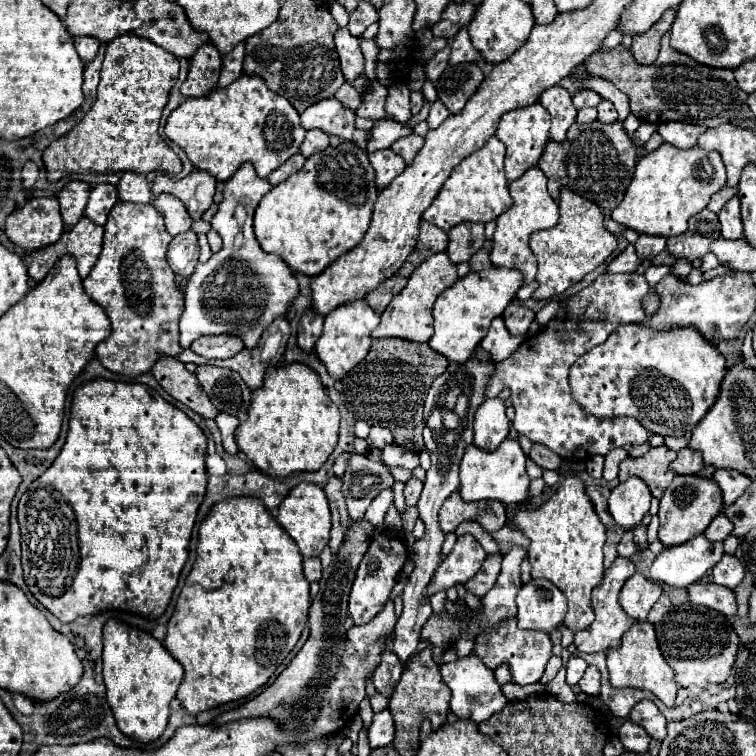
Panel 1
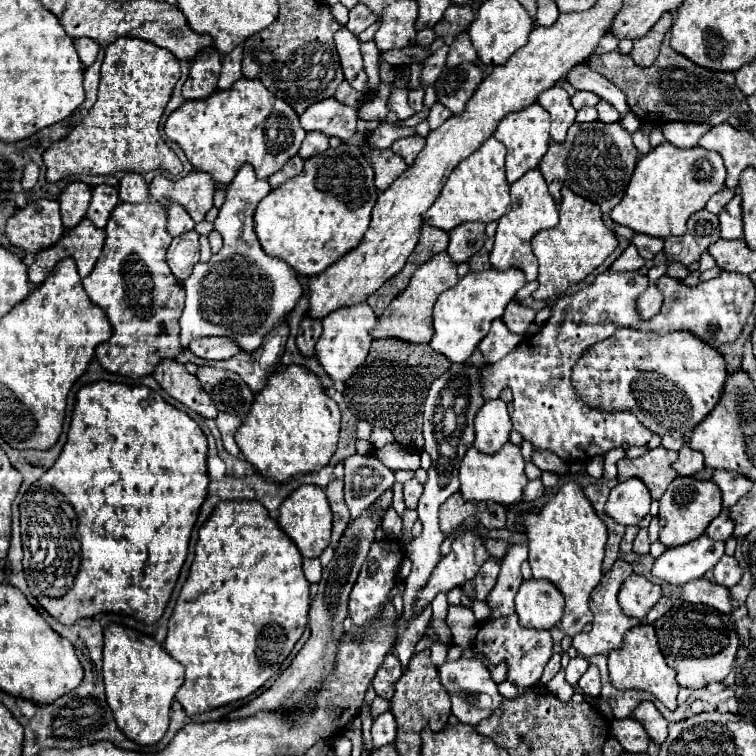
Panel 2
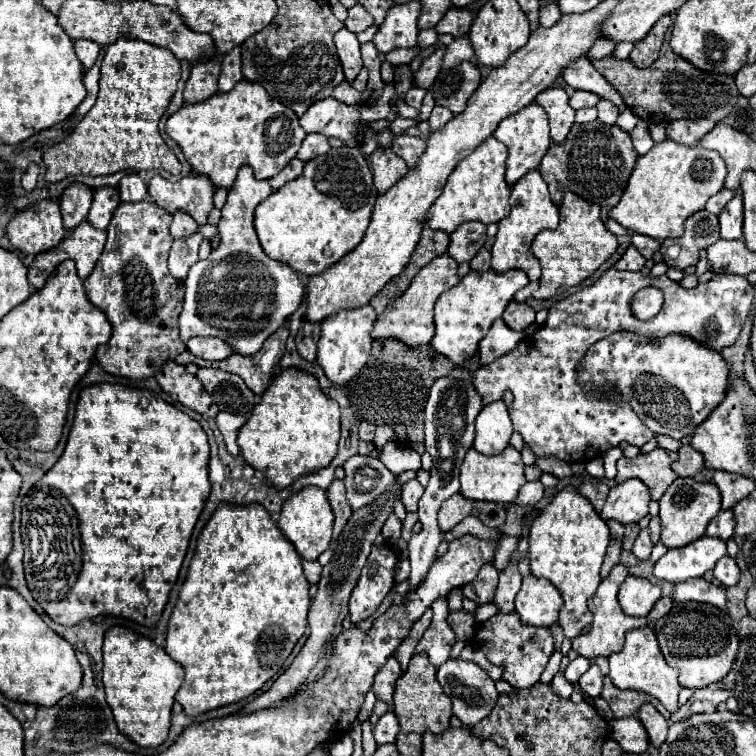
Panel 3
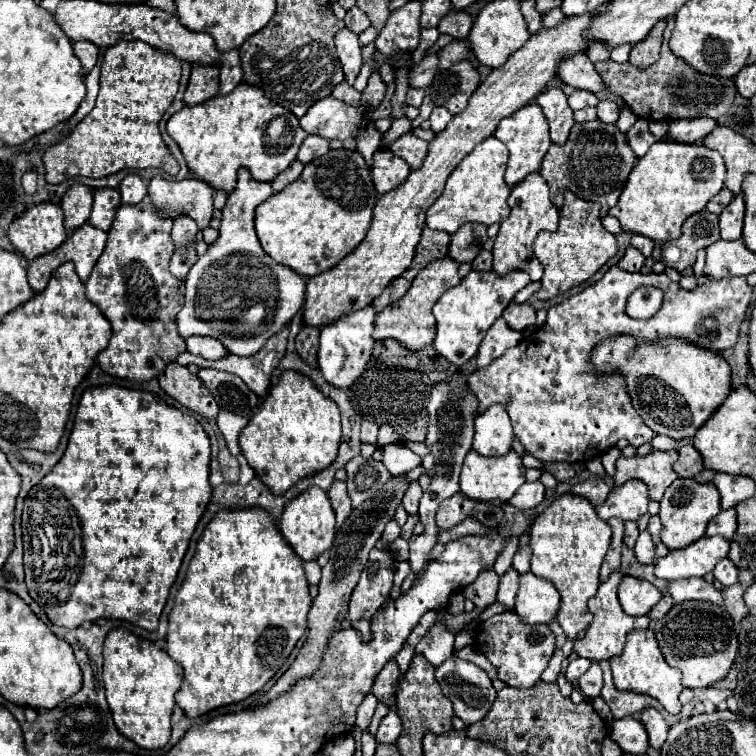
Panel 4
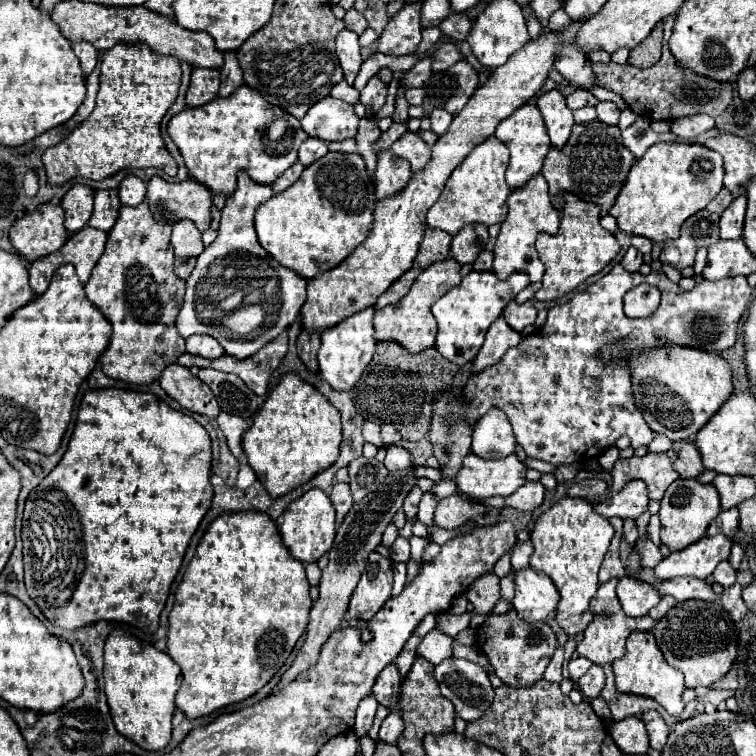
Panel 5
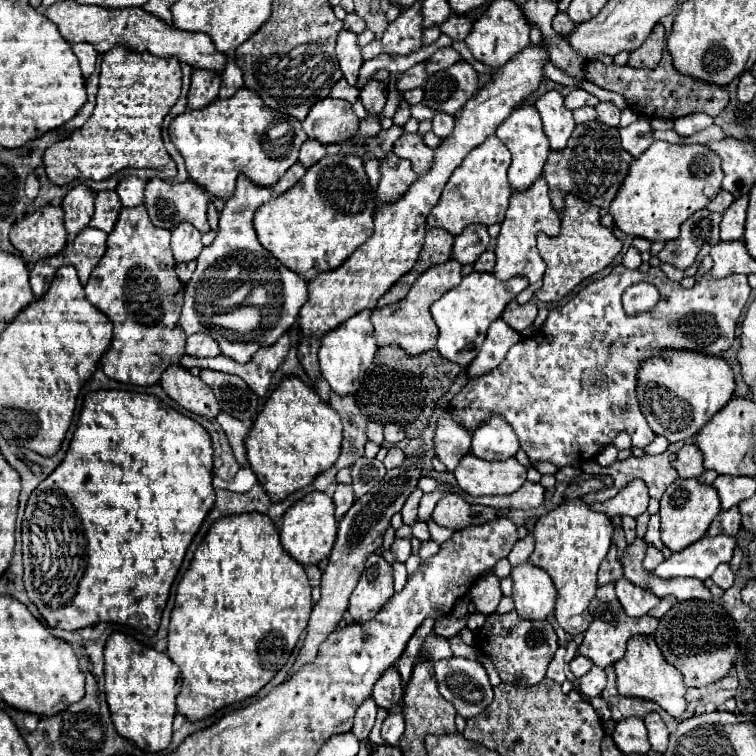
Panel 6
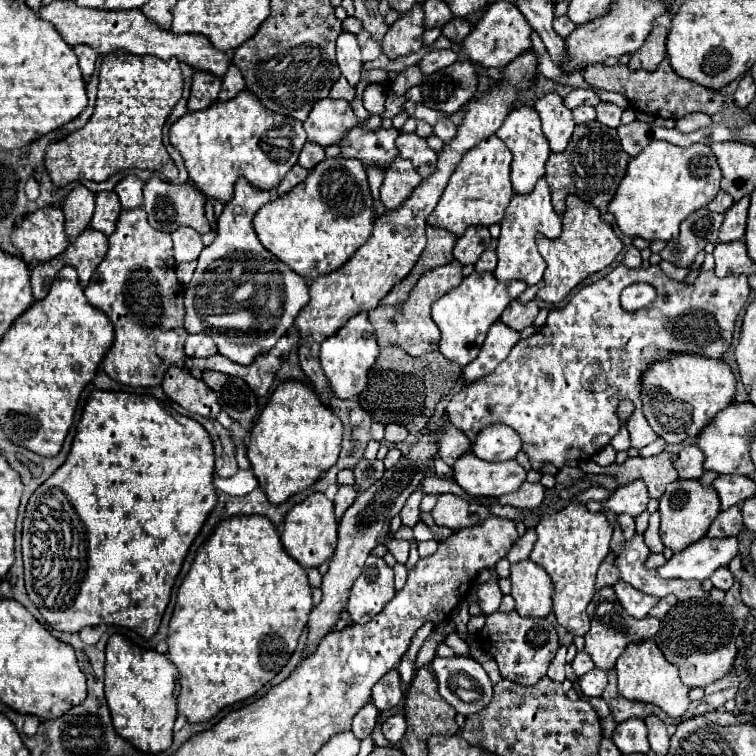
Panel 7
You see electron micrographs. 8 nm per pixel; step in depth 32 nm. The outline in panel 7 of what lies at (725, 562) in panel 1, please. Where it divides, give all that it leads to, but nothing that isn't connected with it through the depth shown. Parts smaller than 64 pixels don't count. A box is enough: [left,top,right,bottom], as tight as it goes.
[710,566,734,592]

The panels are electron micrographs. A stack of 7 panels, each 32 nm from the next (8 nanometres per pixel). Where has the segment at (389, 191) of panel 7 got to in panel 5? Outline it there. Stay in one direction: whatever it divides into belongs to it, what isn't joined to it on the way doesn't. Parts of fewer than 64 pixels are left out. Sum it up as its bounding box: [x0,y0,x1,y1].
[374,150,412,200]

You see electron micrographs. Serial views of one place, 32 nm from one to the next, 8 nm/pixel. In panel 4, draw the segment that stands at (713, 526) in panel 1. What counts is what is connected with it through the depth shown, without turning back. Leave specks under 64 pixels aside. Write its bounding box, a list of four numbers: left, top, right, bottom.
[706,510,736,540]

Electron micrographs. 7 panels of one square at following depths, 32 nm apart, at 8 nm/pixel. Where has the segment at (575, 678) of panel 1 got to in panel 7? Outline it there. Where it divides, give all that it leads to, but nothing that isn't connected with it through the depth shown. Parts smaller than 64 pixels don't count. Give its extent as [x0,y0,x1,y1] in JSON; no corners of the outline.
[570,652,594,676]

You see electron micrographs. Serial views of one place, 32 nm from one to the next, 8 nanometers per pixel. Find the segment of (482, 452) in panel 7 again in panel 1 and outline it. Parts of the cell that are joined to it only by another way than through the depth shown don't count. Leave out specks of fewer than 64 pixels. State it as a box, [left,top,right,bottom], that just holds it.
[474,398,510,450]

